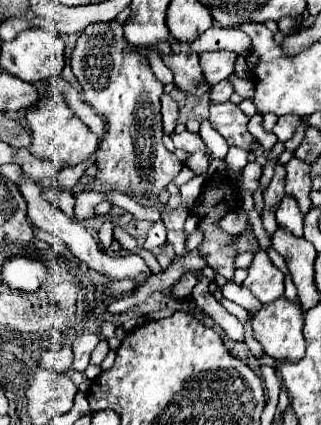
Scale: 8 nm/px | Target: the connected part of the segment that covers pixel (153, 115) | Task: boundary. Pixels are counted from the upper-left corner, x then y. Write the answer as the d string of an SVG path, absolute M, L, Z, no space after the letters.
M117 21L89 25L79 35L77 47L71 55L71 69L83 89L85 101L97 113L105 115L107 121L107 135L95 153L97 175L93 183L77 185L75 191L121 191L129 197L159 197L183 169L177 155L163 145L165 133L159 101L163 95L163 83L155 79L149 63L125 41L123 27Z

